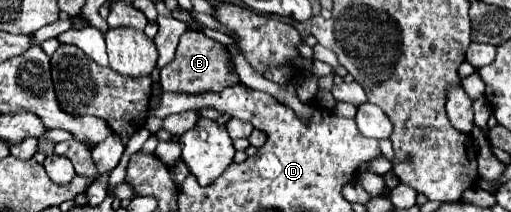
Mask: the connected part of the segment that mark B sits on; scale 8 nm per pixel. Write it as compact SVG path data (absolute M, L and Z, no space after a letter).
M188 31L180 37L174 61L160 71L160 85L164 91L176 93L200 93L200 89L222 89L224 85L232 85L238 77L228 73L228 53L226 47L218 41L206 37L202 31Z

